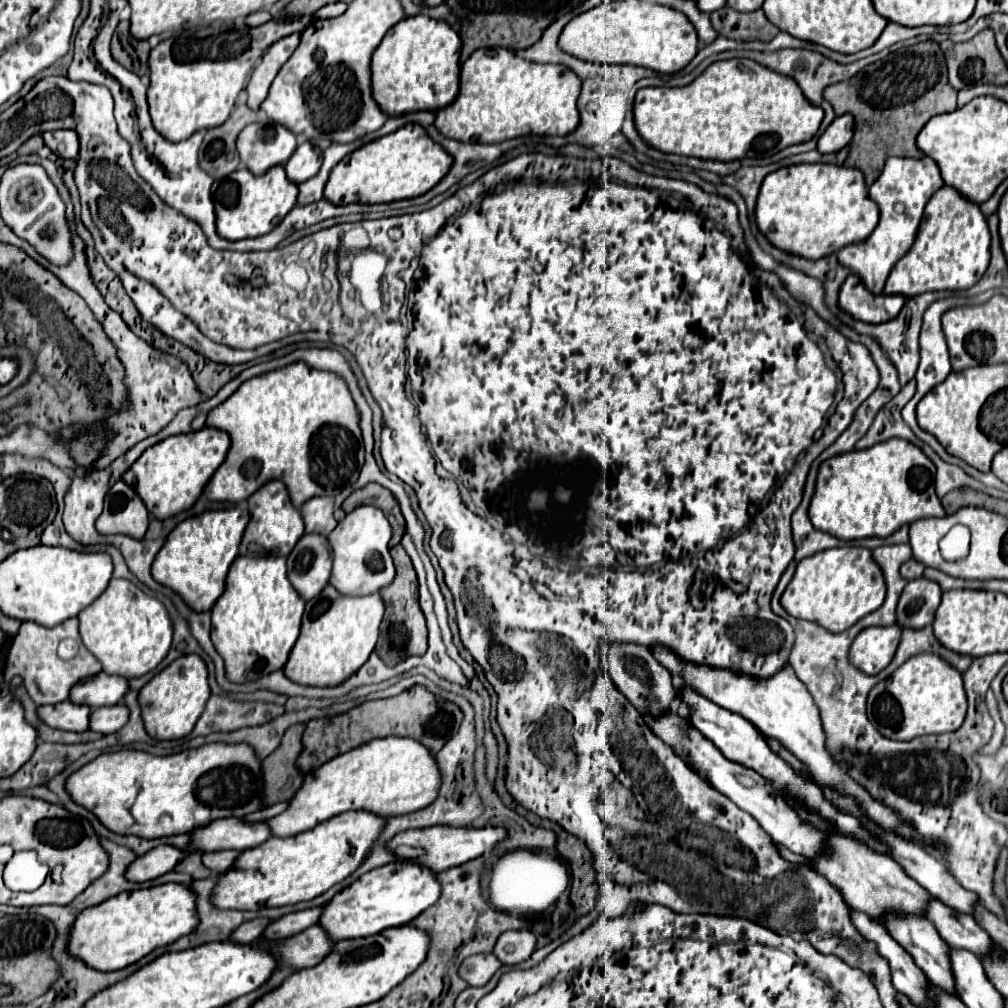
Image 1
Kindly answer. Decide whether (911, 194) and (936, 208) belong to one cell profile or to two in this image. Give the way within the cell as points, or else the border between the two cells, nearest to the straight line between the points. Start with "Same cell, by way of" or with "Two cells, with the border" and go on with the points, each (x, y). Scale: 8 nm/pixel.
Two cells, with the border (890, 274), (895, 265), (913, 246), (929, 199), (946, 184)

